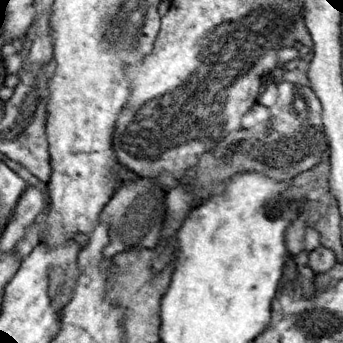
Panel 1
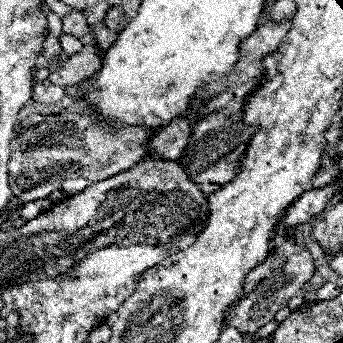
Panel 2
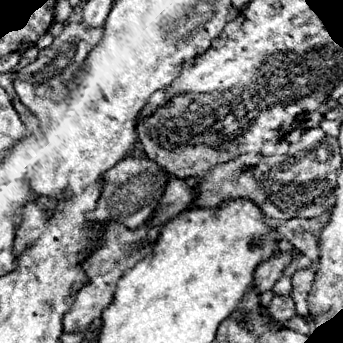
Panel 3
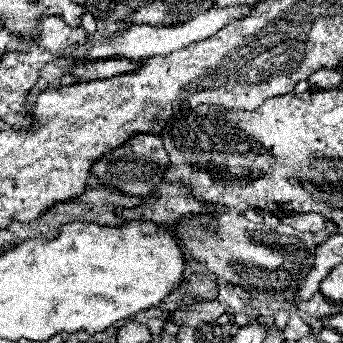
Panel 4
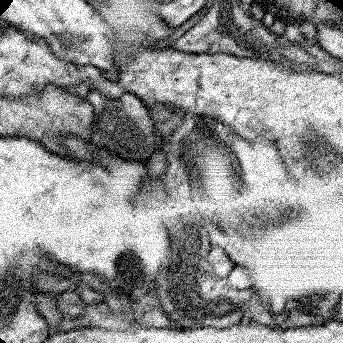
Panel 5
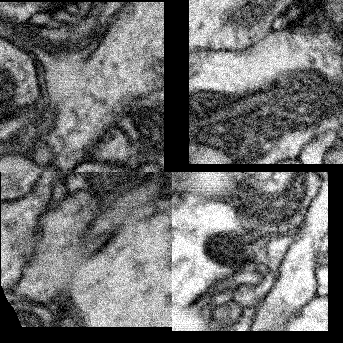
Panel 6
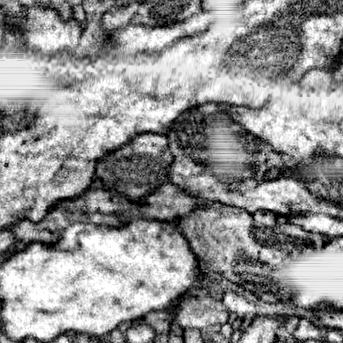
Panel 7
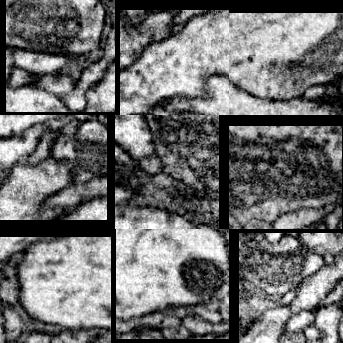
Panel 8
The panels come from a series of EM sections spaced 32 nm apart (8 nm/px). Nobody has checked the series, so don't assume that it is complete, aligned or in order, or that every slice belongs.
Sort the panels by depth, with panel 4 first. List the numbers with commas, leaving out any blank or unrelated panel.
4, 7, 2, 3, 1, 5, 6, 8

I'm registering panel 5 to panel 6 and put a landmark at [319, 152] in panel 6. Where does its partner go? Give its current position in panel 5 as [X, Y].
[249, 282]

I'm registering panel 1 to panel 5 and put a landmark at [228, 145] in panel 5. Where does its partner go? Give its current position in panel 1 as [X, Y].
[134, 113]

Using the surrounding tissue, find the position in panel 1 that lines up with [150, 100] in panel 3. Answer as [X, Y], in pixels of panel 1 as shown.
[120, 121]

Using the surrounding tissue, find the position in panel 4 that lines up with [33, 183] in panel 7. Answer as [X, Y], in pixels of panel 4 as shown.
[26, 181]

